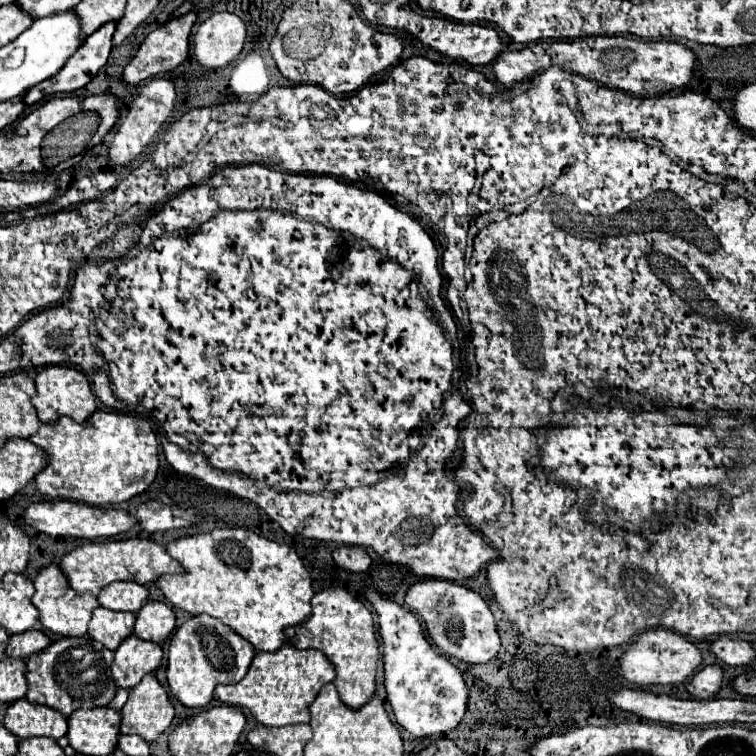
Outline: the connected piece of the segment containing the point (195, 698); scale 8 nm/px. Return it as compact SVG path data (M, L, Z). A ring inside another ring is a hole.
M193 615L171 637L167 683L175 699L187 707L205 707L213 699L213 689L219 683L237 683L245 677L255 647L241 639L231 627L209 615Z

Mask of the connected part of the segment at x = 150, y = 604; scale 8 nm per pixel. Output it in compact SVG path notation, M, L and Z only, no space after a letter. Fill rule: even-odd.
M147 601L137 611L135 635L145 641L161 643L175 629L175 613L161 601Z

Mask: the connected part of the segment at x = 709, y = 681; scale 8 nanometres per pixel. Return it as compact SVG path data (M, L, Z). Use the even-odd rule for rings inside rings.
M719 665L703 667L687 683L687 691L693 693L697 699L715 699L723 687L723 675L725 671Z

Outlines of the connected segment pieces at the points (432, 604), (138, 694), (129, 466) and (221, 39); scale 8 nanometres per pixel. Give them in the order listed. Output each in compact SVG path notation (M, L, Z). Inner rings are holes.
M441 579L419 581L407 591L405 605L423 619L429 637L445 657L455 657L469 665L487 663L497 655L501 647L497 625L487 603L475 591L463 585Z
M149 673L129 691L129 699L121 709L121 733L139 735L151 743L171 725L173 717L175 709L167 691Z
M95 411L87 421L77 423L71 417L61 417L55 423L43 423L31 441L47 453L47 467L35 477L35 485L43 495L49 497L63 497L79 503L87 503L93 507L111 507L119 505L137 493L145 491L157 475L159 469L159 445L151 425L145 419L109 413L109 411Z
M229 11L213 13L193 35L195 57L205 69L225 67L239 57L245 37L245 23L237 15Z

